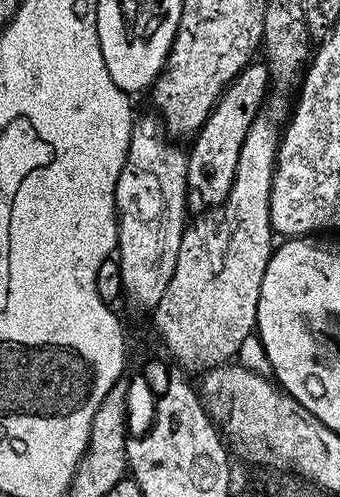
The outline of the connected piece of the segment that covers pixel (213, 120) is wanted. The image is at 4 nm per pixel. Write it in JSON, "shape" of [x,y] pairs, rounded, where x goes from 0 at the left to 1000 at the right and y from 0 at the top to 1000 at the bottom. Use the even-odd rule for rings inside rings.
{"shape":[[[741,125],[706,141],[697,157],[668,167],[668,179],[632,203],[615,237],[603,237],[603,245],[571,272],[574,292],[556,298],[550,316],[550,408],[565,429],[594,431],[641,419],[674,390],[685,374],[685,358],[697,350],[697,318],[709,318],[709,294],[721,294],[721,270],[732,270],[732,254],[744,254],[744,237],[756,237],[762,223],[788,207],[785,183],[800,183],[800,177],[797,151],[782,127]]]}

